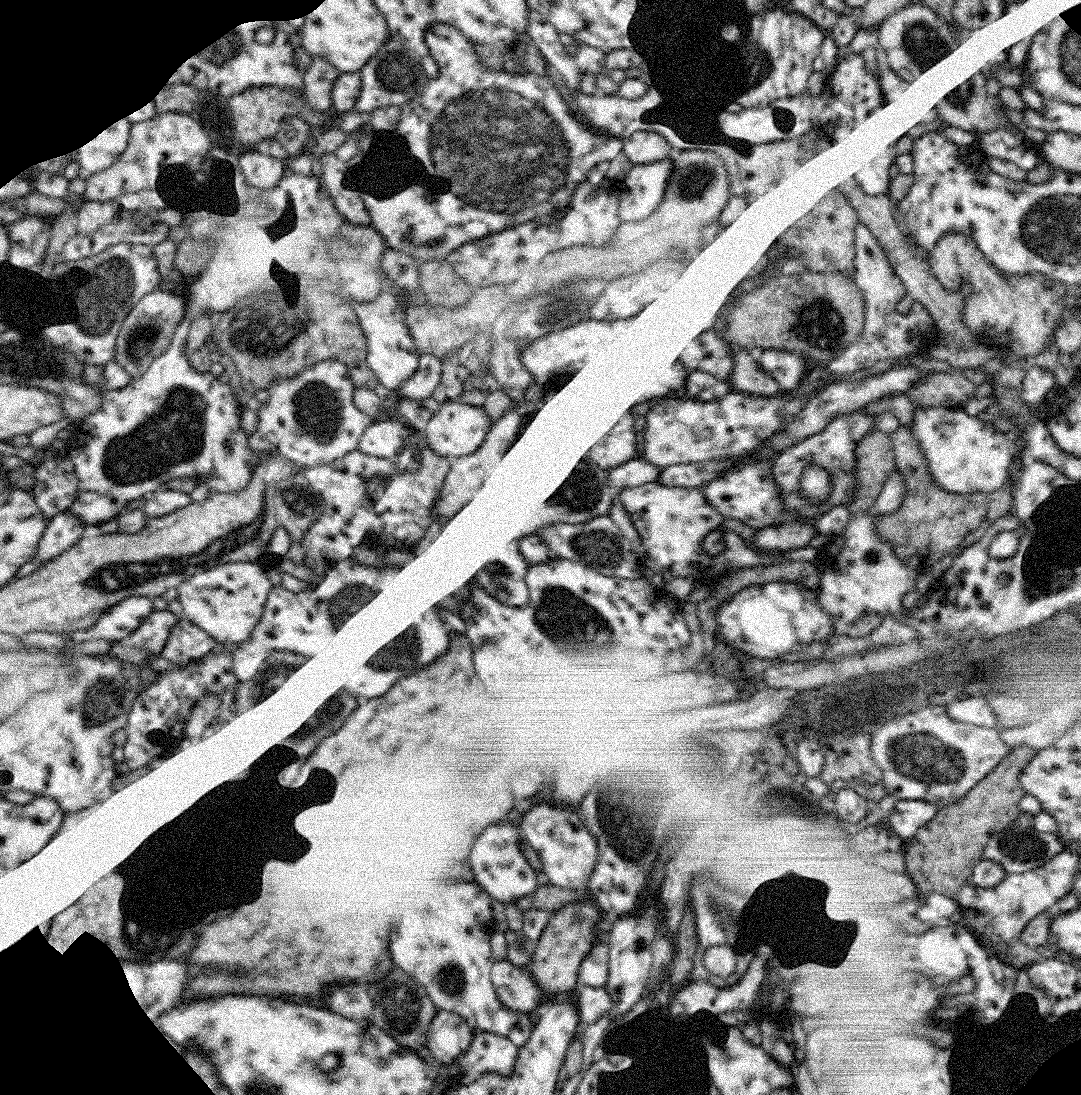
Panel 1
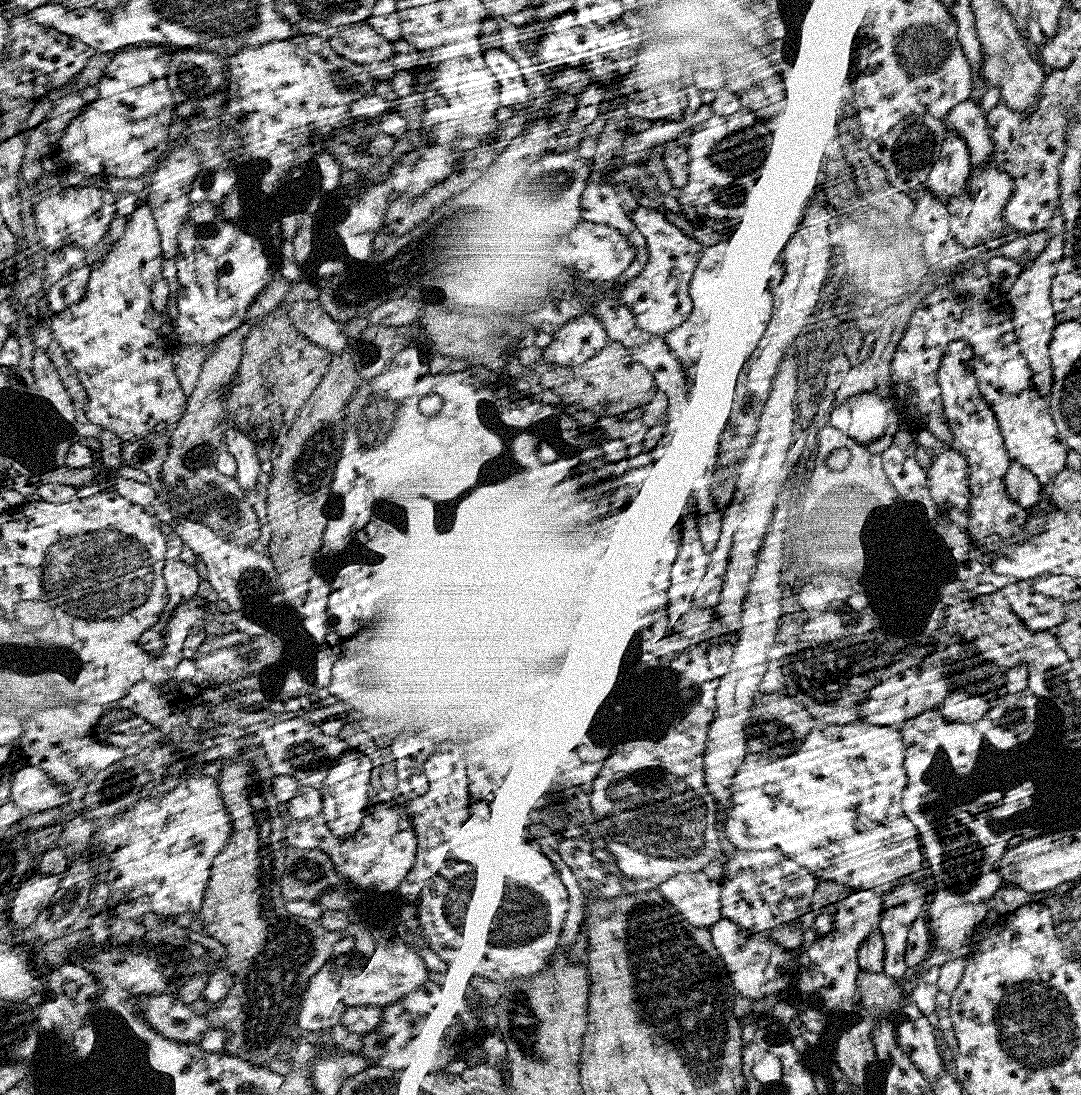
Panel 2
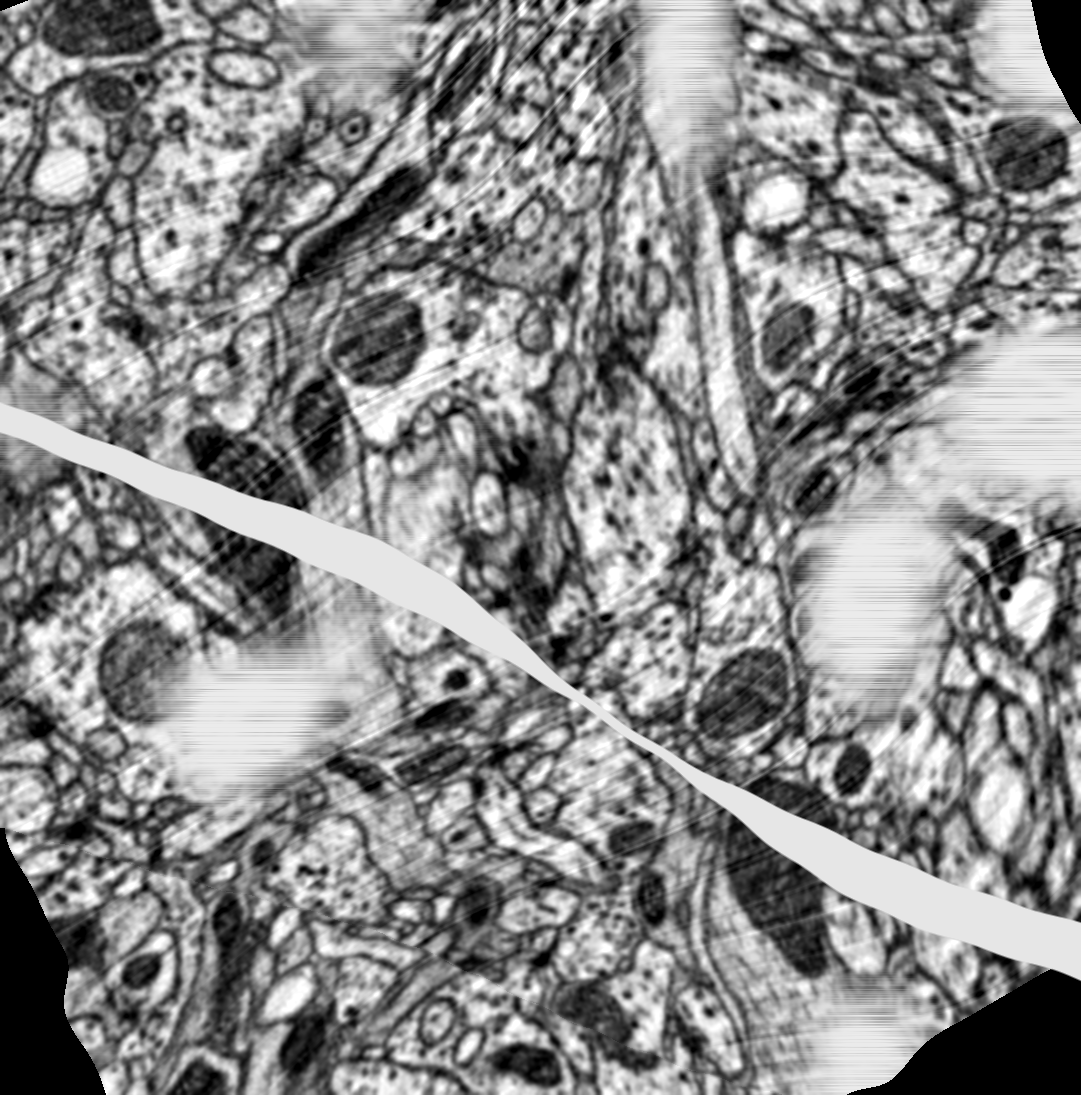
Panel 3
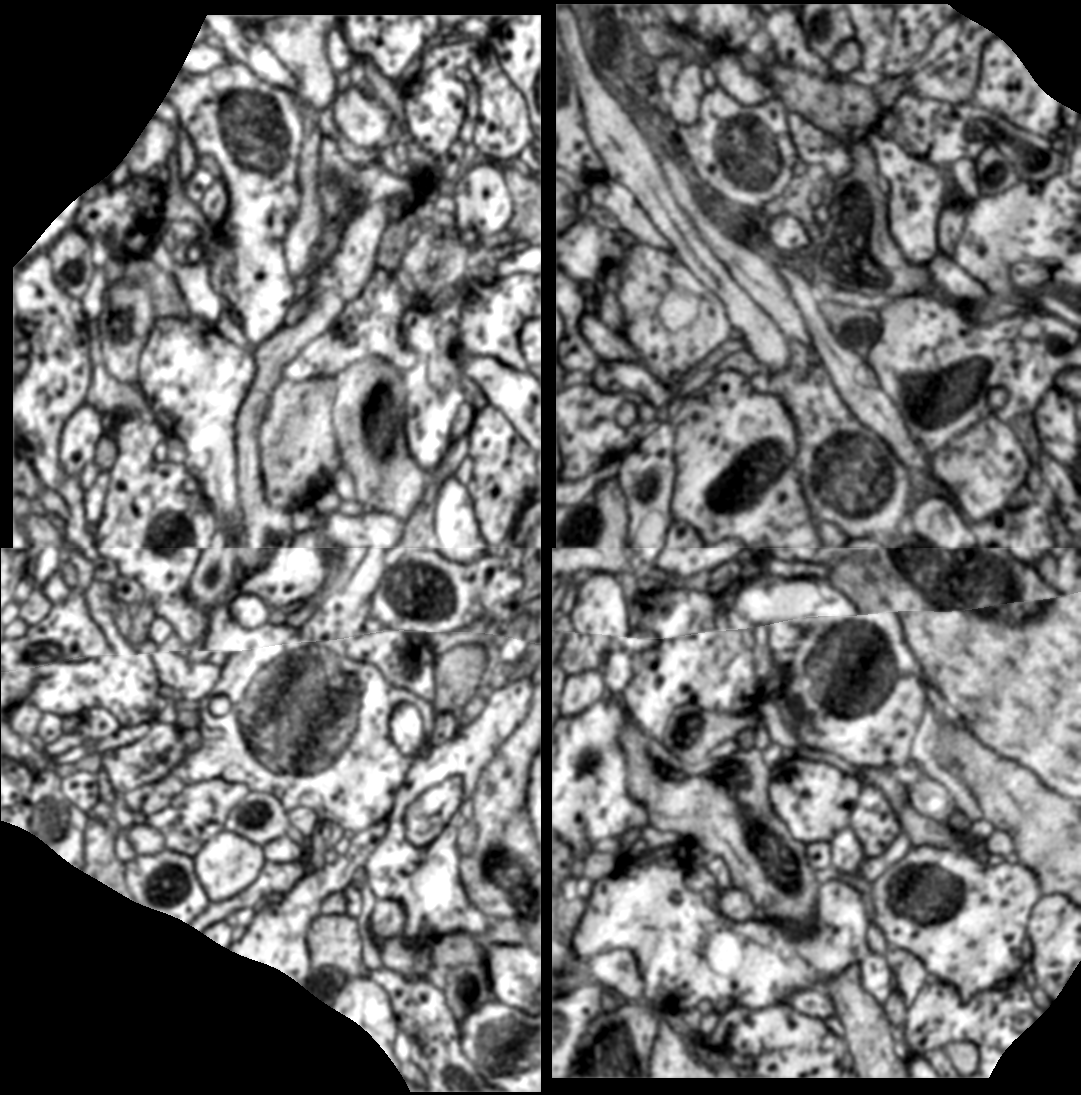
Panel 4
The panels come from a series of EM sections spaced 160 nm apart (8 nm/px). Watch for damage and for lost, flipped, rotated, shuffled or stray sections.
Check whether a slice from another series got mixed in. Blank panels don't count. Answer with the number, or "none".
none

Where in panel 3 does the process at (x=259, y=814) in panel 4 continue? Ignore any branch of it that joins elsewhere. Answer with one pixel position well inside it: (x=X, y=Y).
(x=32, y=750)

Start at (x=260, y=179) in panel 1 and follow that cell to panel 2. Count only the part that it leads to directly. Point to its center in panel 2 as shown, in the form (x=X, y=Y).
(x=30, y=788)

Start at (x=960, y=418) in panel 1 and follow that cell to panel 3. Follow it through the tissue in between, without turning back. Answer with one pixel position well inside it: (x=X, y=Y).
(x=531, y=219)

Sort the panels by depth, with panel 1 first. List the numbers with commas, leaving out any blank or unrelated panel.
1, 4, 2, 3

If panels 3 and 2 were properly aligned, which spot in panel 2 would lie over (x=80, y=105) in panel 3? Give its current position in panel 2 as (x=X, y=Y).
(x=138, y=74)

